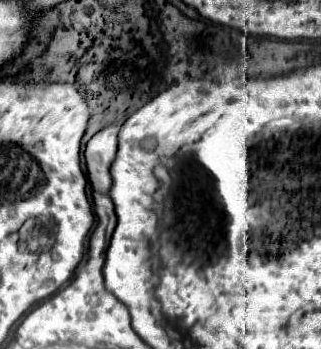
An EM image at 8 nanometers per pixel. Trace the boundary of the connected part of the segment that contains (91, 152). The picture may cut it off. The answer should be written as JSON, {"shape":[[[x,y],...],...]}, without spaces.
{"shape":[[[109,125],[109,127],[101,129],[87,143],[87,149],[85,149],[89,181],[91,181],[91,187],[99,193],[109,193],[109,189],[111,189],[109,167],[117,153],[117,135],[119,135],[119,127]]]}

